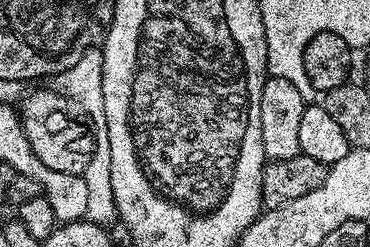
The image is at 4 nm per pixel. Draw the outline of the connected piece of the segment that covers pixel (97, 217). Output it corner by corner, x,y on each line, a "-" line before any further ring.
95,47
84,51
80,63
68,67
68,71
58,74
56,78
57,92
68,100
73,101
79,107
94,108
95,114
92,117
94,126
94,154
88,163
85,171
86,182
88,183
88,211
85,220
91,221
94,225
110,227
113,221
119,220
116,199
112,195
112,147
108,143
108,127
106,126
106,116
100,110
104,107
102,98
102,68
104,59
102,49

